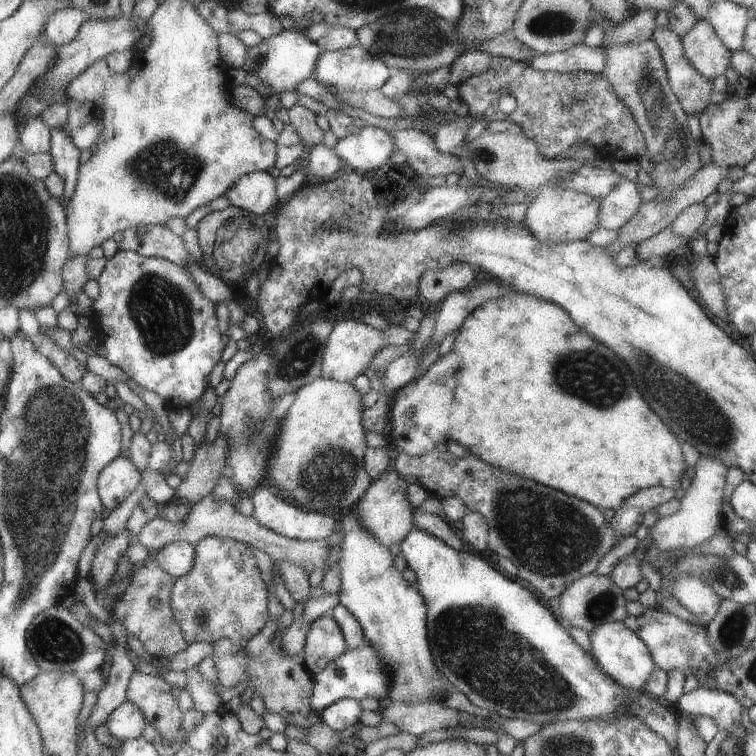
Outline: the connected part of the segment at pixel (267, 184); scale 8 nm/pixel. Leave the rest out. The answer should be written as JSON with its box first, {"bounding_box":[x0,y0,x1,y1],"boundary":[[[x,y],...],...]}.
{"bounding_box":[223,171,278,228],"boundary":[[[257,171],[236,180],[236,183],[232,184],[223,196],[234,207],[258,216],[262,222],[256,222],[256,224],[262,224],[268,228],[264,214],[278,204],[276,186],[276,179],[272,177],[272,174],[268,171]]]}

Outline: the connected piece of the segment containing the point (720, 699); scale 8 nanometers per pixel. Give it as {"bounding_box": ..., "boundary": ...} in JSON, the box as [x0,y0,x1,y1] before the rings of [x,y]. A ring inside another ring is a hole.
{"bounding_box":[678,686,739,739],"boundary":[[[700,686],[682,694],[678,706],[686,714],[712,718],[718,726],[718,739],[723,735],[731,736],[736,726],[739,701],[725,691],[716,692]]]}

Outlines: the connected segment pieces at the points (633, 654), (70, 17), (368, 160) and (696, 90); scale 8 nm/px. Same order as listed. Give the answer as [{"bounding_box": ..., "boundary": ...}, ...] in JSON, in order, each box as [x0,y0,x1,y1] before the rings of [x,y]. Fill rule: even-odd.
[{"bounding_box":[590,622,656,690],"boundary":[[[610,622],[596,628],[590,635],[590,646],[594,651],[594,656],[598,660],[604,673],[608,674],[614,682],[624,686],[624,688],[641,690],[644,684],[651,679],[656,672],[656,664],[652,658],[651,650],[643,642],[638,634],[628,629],[623,622]]]},{"bounding_box":[44,8,87,47],"boundary":[[[63,8],[54,12],[44,28],[45,39],[52,45],[60,47],[69,44],[87,20],[87,15],[76,8]]]},{"bounding_box":[334,125,395,174],"boundary":[[[366,125],[354,130],[334,144],[336,156],[340,156],[347,169],[367,174],[390,162],[395,152],[395,140],[389,131]]]},{"bounding_box":[652,28,714,117],"boundary":[[[658,28],[652,32],[652,39],[662,52],[662,60],[666,64],[668,82],[672,93],[686,115],[699,117],[708,104],[711,104],[711,96],[714,90],[712,80],[702,76],[684,53],[682,36],[672,32],[670,28]]]}]

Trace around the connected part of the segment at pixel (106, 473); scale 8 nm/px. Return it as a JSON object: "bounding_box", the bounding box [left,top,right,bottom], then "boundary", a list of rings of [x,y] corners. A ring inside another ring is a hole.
{"bounding_box":[99,457,142,511],"boundary":[[[122,457],[112,460],[99,475],[99,496],[104,502],[104,508],[114,511],[128,499],[128,496],[138,488],[142,471],[130,458]]]}

